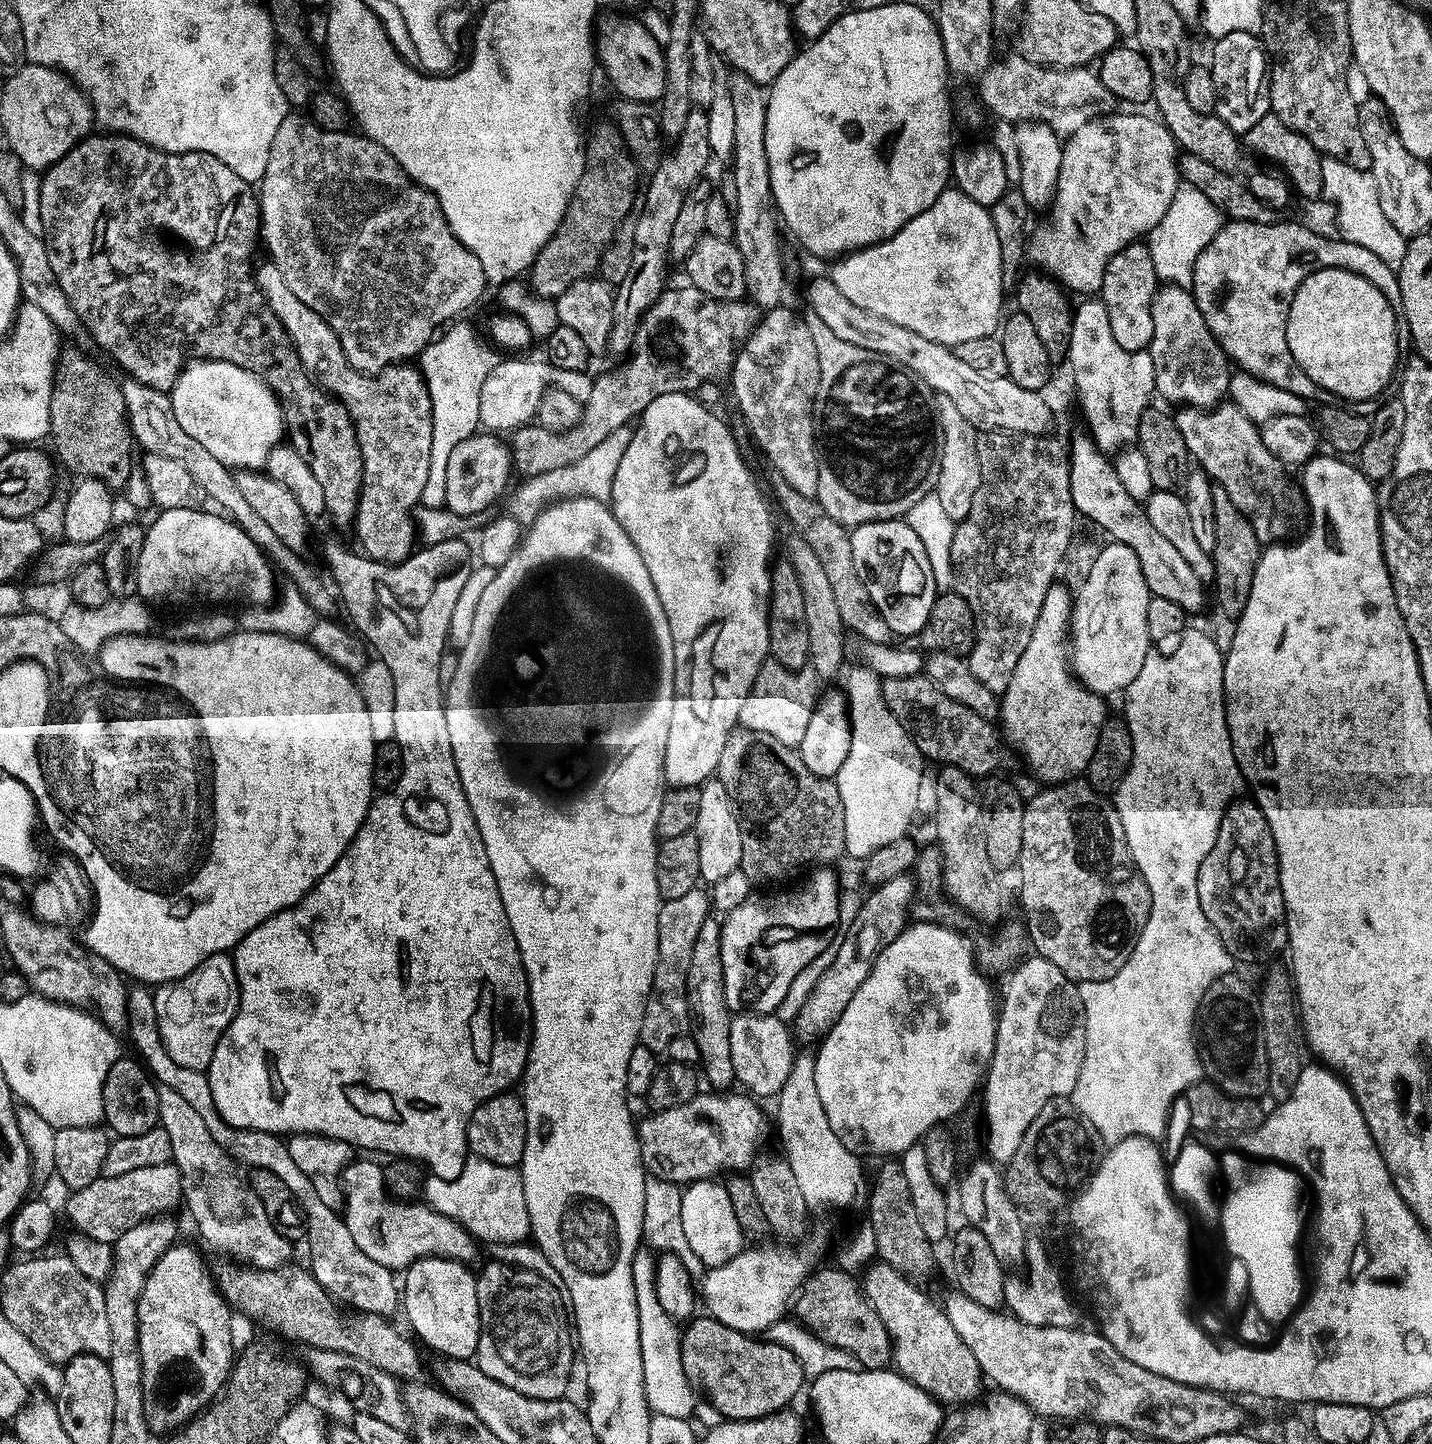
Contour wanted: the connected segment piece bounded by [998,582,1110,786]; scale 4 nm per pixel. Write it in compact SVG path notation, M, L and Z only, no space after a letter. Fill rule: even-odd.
M1053 582L1050 586L1050 590L1046 590L1046 598L1042 602L1042 610L1038 610L1038 622L1034 626L1034 634L1030 634L1030 643L1026 646L1026 650L1022 654L1022 658L1018 658L1018 666L1014 666L1012 671L1012 676L1009 678L1007 684L1003 685L1002 688L1002 699L1000 700L1000 710L998 713L999 723L1004 723L1004 728L1002 727L1003 735L1006 737L1007 743L1012 744L1017 748L1018 751L1024 755L1024 760L1028 763L1028 768L1037 776L1038 779L1044 780L1045 785L1051 786L1053 784L1063 784L1065 782L1072 782L1077 779L1076 776L1079 774L1087 773L1088 763L1090 758L1094 758L1094 750L1098 746L1098 738L1102 734L1104 725L1108 723L1110 719L1110 713L1108 713L1108 708L1106 705L1105 697L1100 696L1096 692L1091 692L1089 688L1085 688L1079 680L1076 679L1071 667L1070 667L1070 625L1072 623L1072 602L1074 596L1070 591L1063 592L1060 589L1060 584Z

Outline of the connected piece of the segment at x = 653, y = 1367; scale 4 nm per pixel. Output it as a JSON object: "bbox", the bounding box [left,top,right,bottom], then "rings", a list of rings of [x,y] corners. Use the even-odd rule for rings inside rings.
{"bbox":[632,1250,698,1420],"rings":[[[641,1250],[634,1254],[632,1277],[634,1278],[634,1294],[638,1306],[638,1322],[640,1323],[644,1393],[651,1413],[686,1420],[693,1415],[694,1406],[698,1400],[682,1370],[680,1332],[678,1328],[675,1328],[677,1325],[674,1320],[668,1316],[658,1302],[658,1295],[655,1293],[655,1272],[656,1260],[651,1251]]]}

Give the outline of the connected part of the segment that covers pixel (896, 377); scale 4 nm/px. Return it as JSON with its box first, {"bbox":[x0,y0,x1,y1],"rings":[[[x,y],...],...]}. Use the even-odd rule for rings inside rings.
{"bbox":[806,314,940,530],"rings":[[[812,314],[807,317],[806,323],[810,330],[810,338],[814,338],[814,350],[818,350],[818,370],[820,371],[816,400],[812,404],[812,425],[816,431],[816,465],[818,466],[818,490],[815,499],[820,501],[822,510],[834,522],[843,524],[848,530],[856,528],[860,524],[869,524],[879,520],[899,520],[907,517],[910,506],[914,506],[914,502],[922,502],[922,498],[929,496],[935,489],[936,469],[940,462],[936,414],[929,397],[928,400],[924,397],[926,395],[925,389],[908,369],[892,363],[874,350],[862,350],[862,346],[854,346],[854,342],[845,342],[842,338],[838,338],[838,334],[834,334],[832,330],[827,328],[822,322],[822,318]]]}

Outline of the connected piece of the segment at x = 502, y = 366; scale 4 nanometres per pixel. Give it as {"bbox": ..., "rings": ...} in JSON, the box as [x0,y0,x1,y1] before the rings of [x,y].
{"bbox":[478,359,546,434],"rings":[[[501,359],[497,362],[486,382],[482,382],[482,394],[478,398],[479,427],[496,434],[505,434],[531,425],[537,419],[540,400],[546,391],[544,370],[543,363],[535,364],[532,360]]]}

